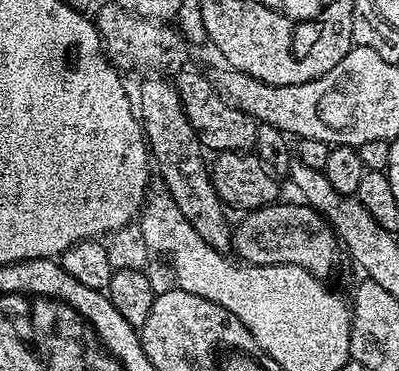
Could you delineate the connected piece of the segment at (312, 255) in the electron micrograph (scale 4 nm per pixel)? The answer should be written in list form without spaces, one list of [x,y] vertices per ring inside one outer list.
[[[274,203],[244,214],[233,229],[232,248],[246,265],[294,265],[325,279],[337,265],[339,240],[332,226],[309,205]]]

